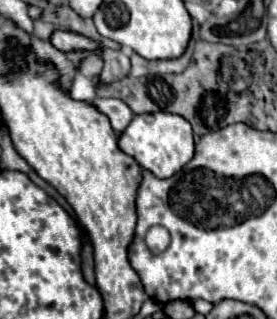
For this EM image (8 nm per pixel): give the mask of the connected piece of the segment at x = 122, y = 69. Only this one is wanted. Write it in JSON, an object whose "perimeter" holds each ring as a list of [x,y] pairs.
{"perimeter":[[[103,50],[103,58],[105,58],[105,68],[101,72],[101,80],[105,84],[113,80],[121,80],[129,74],[129,58],[123,52]]]}

